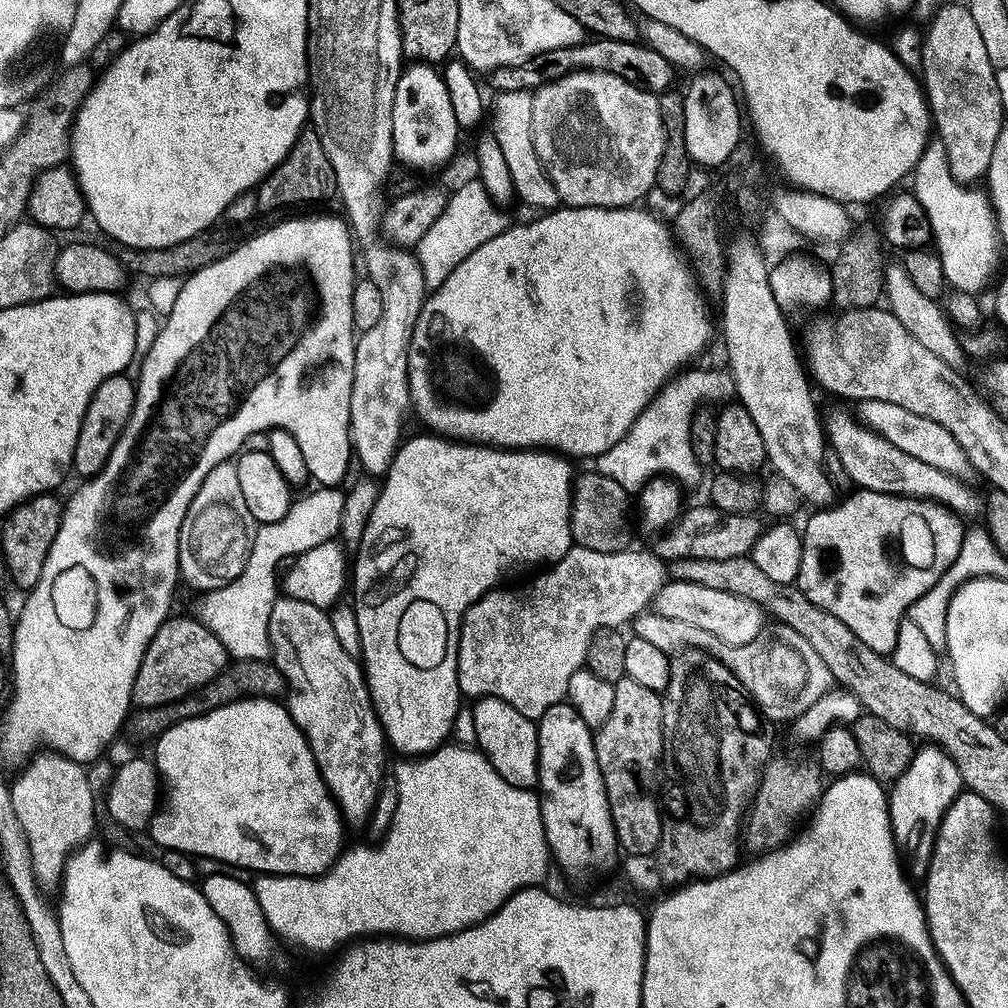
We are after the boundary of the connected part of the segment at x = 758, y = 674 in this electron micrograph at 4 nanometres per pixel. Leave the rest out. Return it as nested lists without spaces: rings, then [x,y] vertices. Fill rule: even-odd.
[[[645,610],[631,621],[632,636],[646,638],[646,642],[658,646],[658,650],[675,654],[683,652],[685,648],[700,648],[717,656],[723,664],[738,678],[738,682],[748,693],[751,703],[758,709],[761,717],[768,720],[788,720],[794,722],[814,702],[833,691],[834,681],[826,662],[818,658],[818,650],[798,634],[790,626],[779,622],[767,625],[757,640],[745,644],[723,644],[714,634],[701,630],[687,622],[674,618],[662,618],[655,610]]]

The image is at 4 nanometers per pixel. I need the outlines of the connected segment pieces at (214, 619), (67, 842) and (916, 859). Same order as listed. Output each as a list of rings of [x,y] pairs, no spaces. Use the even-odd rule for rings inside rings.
[[[320,486],[314,490],[316,491],[302,499],[300,497],[295,499],[292,506],[288,508],[288,513],[277,523],[259,525],[251,546],[250,558],[247,559],[246,568],[242,570],[242,574],[234,582],[228,583],[226,587],[216,588],[203,595],[204,604],[200,605],[196,612],[197,619],[215,634],[227,650],[229,657],[233,659],[265,660],[271,657],[269,622],[274,602],[278,599],[278,572],[276,576],[276,570],[279,562],[284,558],[293,559],[305,553],[306,550],[312,550],[315,546],[320,546],[322,542],[335,539],[339,535],[345,491],[338,486],[335,488]]]
[[[51,750],[33,755],[21,771],[22,774],[9,787],[11,805],[27,843],[28,857],[31,860],[31,869],[34,870],[36,884],[41,891],[50,894],[50,891],[53,893],[59,889],[68,857],[81,844],[87,843],[93,837],[91,834],[96,824],[94,794],[85,767]]]
[[[931,742],[925,743],[923,747],[921,752],[919,749],[913,755],[912,765],[894,781],[888,792],[892,837],[910,865],[911,875],[916,878],[927,873],[942,818],[964,788],[964,779],[958,774],[958,766],[954,766],[947,752]]]

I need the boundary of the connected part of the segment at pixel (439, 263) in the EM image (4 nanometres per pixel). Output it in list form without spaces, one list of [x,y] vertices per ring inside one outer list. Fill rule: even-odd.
[[[478,178],[468,180],[455,193],[448,197],[448,204],[438,214],[438,222],[422,234],[422,238],[417,242],[414,249],[416,260],[422,270],[425,289],[435,290],[442,286],[442,282],[482,242],[490,242],[490,238],[498,238],[510,226],[510,219],[501,205],[496,204],[486,194],[482,182]]]

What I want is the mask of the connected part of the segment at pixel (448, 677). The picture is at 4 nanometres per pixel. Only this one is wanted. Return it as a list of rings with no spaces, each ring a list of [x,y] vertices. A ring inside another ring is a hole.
[[[424,434],[428,436],[412,436],[409,435],[407,439],[401,443],[400,447],[396,449],[392,464],[388,467],[388,471],[382,477],[382,483],[379,485],[379,492],[377,500],[374,502],[373,510],[370,511],[368,521],[365,524],[365,529],[362,532],[361,540],[358,547],[355,549],[356,561],[351,561],[350,564],[350,603],[356,617],[358,618],[358,634],[362,634],[362,650],[360,651],[359,659],[362,661],[364,669],[364,679],[368,686],[368,696],[372,700],[372,709],[376,712],[376,716],[380,719],[380,729],[384,731],[384,739],[389,745],[392,744],[401,753],[404,758],[419,758],[426,756],[430,752],[435,752],[437,748],[441,747],[452,736],[452,727],[455,724],[455,716],[459,714],[462,707],[462,693],[458,686],[458,670],[456,663],[458,662],[458,642],[460,641],[460,622],[464,619],[466,610],[479,596],[484,595],[485,592],[497,587],[501,583],[500,575],[503,574],[507,568],[516,568],[519,564],[540,564],[539,566],[548,566],[553,562],[560,560],[568,553],[569,548],[573,547],[572,531],[570,530],[570,510],[572,509],[572,481],[574,479],[574,471],[567,459],[563,455],[557,454],[551,450],[513,450],[511,448],[493,448],[482,444],[466,444],[457,442],[455,440],[447,439],[443,436],[435,434]]]

